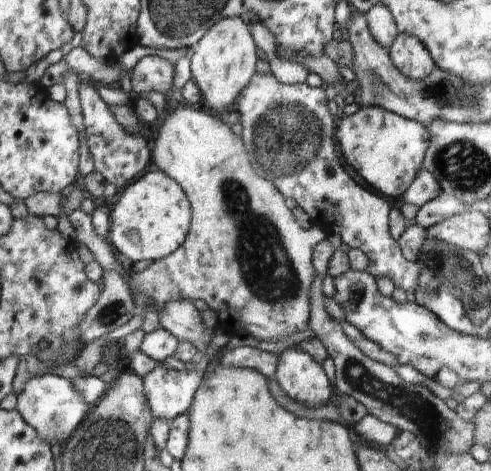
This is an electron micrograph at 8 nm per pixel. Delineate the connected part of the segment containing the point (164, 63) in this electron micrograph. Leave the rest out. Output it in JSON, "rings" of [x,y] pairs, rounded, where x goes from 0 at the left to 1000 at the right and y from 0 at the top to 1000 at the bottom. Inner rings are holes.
{"rings":[[[322,117],[293,119],[263,151],[265,187],[275,206],[289,195],[330,195],[338,202],[354,178],[352,132]]]}

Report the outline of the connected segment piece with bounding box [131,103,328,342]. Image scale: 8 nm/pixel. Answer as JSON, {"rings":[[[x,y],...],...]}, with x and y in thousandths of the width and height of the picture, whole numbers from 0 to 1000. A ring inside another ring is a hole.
{"rings":[[[369,219],[363,225],[358,223],[358,227],[350,227],[350,231],[344,227],[346,225],[338,227],[334,236],[334,240],[338,240],[338,251],[334,259],[326,263],[326,272],[322,272],[322,285],[318,285],[318,295],[314,299],[314,316],[308,325],[308,340],[316,344],[318,352],[322,352],[338,374],[344,374],[352,384],[358,384],[379,410],[389,433],[387,484],[367,527],[360,527],[350,539],[344,539],[326,552],[308,554],[293,575],[271,580],[267,622],[269,614],[275,614],[287,626],[295,626],[301,635],[308,635],[320,650],[332,648],[344,637],[387,635],[395,641],[395,637],[407,633],[407,637],[415,637],[415,641],[424,645],[424,654],[436,658],[436,662],[452,675],[452,684],[460,684],[460,671],[464,671],[464,684],[473,679],[473,688],[489,684],[485,696],[489,696],[489,701],[501,701],[501,713],[509,711],[527,724],[568,724],[627,696],[633,665],[629,616],[644,584],[635,561],[637,531],[654,510],[668,503],[668,495],[644,476],[637,476],[627,488],[615,486],[615,482],[607,478],[599,456],[595,456],[595,448],[587,444],[578,431],[580,420],[556,393],[556,386],[534,378],[517,365],[507,335],[503,333],[495,297],[468,274],[466,265],[456,263],[448,251],[436,251],[436,246],[420,242],[413,236],[413,229],[399,234],[399,229],[389,229],[375,219]]]}

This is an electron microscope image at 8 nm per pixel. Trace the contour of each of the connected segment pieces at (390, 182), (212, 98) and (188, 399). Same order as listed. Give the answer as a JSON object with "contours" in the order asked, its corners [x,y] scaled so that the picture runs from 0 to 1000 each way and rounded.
{"contours":[[[[770,225],[733,227],[717,244],[695,246],[682,287],[713,352],[778,416],[819,416],[859,357],[876,282],[851,257]]],[[[470,34],[448,40],[430,55],[403,87],[389,121],[389,161],[420,217],[422,229],[440,238],[479,221],[489,193],[521,155],[521,96],[509,74],[509,55],[491,36]]],[[[332,773],[318,777],[308,790],[297,794],[291,800],[293,837],[312,887],[346,896],[383,873],[397,839],[393,820],[405,803],[405,796],[397,798],[387,788],[365,790],[344,783]]]]}

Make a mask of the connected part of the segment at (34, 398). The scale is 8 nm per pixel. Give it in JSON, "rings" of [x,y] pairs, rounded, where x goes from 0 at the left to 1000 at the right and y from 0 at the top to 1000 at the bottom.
{"rings":[[[94,792],[81,798],[67,798],[33,841],[33,870],[98,930],[98,938],[118,934],[120,943],[130,943],[153,909],[167,896],[185,870],[185,862],[163,841],[143,805]]]}

